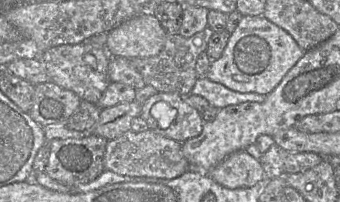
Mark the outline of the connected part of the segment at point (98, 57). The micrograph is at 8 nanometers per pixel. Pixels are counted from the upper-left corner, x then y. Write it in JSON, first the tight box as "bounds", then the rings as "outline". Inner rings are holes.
{"bounds":[41,41,111,104],"outline":[[[88,41],[79,44],[67,44],[52,47],[41,53],[50,81],[74,92],[81,100],[97,104],[103,92],[110,84],[108,64],[111,56],[105,47],[93,46]]]}

